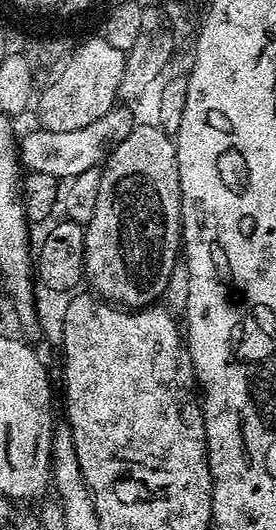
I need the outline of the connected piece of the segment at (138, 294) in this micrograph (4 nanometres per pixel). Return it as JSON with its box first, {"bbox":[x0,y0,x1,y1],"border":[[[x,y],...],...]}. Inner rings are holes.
{"bbox":[85,122,181,309],"border":[[[152,122],[134,126],[130,135],[120,141],[106,156],[99,181],[98,200],[85,229],[85,271],[89,281],[102,300],[112,301],[126,309],[140,309],[164,296],[171,269],[179,261],[181,242],[181,190],[179,189],[179,157],[174,136]]]}

